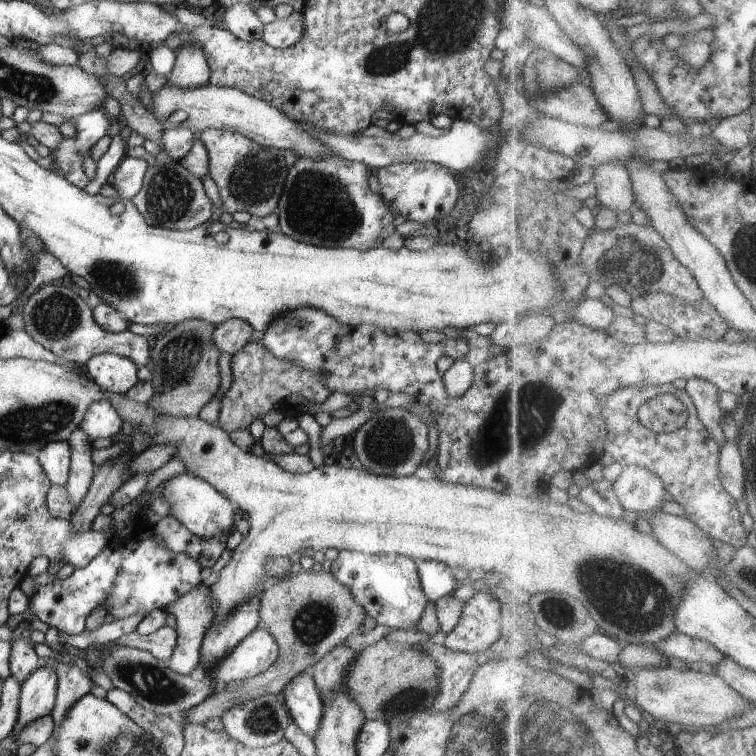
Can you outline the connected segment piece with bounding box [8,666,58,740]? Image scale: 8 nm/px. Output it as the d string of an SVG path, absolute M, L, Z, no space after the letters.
M41 666L21 684L17 723L8 740L14 739L12 736L16 737L27 724L52 712L57 682L56 671Z

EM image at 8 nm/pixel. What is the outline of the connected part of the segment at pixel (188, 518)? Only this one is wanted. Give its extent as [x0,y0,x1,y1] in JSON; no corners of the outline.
[161,472,236,538]

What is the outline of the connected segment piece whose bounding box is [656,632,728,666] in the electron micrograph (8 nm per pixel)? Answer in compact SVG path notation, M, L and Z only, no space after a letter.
M674 633L656 645L669 658L685 662L707 662L716 666L728 656L710 641L694 638L684 633Z

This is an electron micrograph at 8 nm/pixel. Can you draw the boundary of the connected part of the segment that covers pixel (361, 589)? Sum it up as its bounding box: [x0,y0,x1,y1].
[331,549,429,630]

